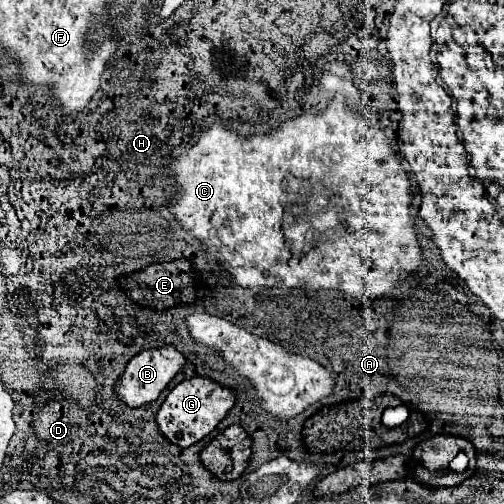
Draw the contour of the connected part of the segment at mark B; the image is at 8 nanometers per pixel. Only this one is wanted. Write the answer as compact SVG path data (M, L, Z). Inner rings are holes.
M165 343L161 347L155 347L155 349L145 349L141 353L137 353L129 363L127 363L127 369L125 373L121 375L115 391L119 395L119 399L123 399L127 405L133 405L133 407L139 407L139 405L145 405L145 403L151 403L159 397L159 393L169 385L169 381L185 367L187 363L187 357L171 343Z

